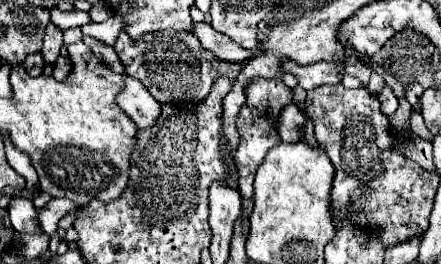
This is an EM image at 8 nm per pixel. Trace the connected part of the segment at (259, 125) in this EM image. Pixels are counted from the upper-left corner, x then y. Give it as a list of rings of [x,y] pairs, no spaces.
[[[253,82],[249,86],[249,100],[247,106],[237,116],[237,130],[241,134],[241,146],[235,156],[235,166],[239,172],[239,194],[241,196],[253,196],[253,178],[257,166],[263,162],[269,148],[273,148],[279,142],[277,134],[277,116],[279,110],[291,102],[291,88],[287,88],[283,82]]]

